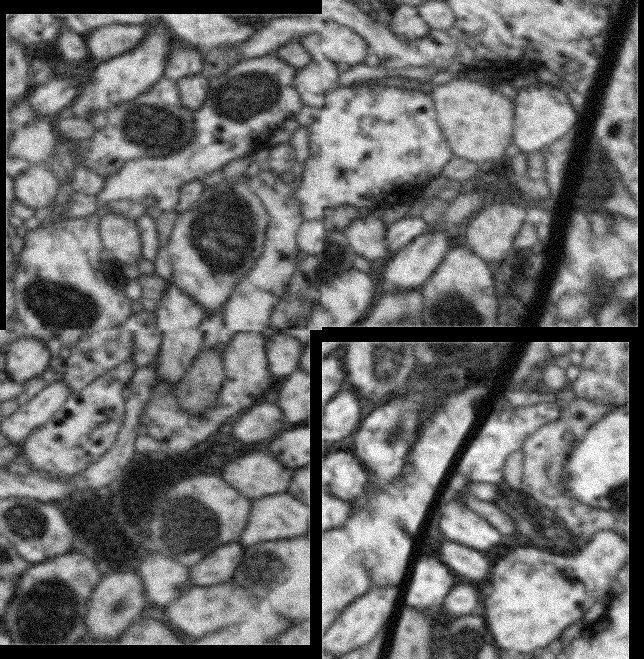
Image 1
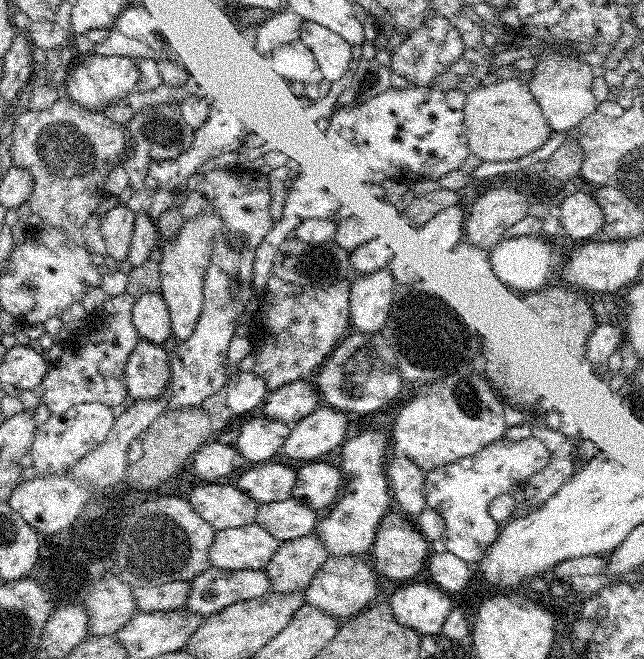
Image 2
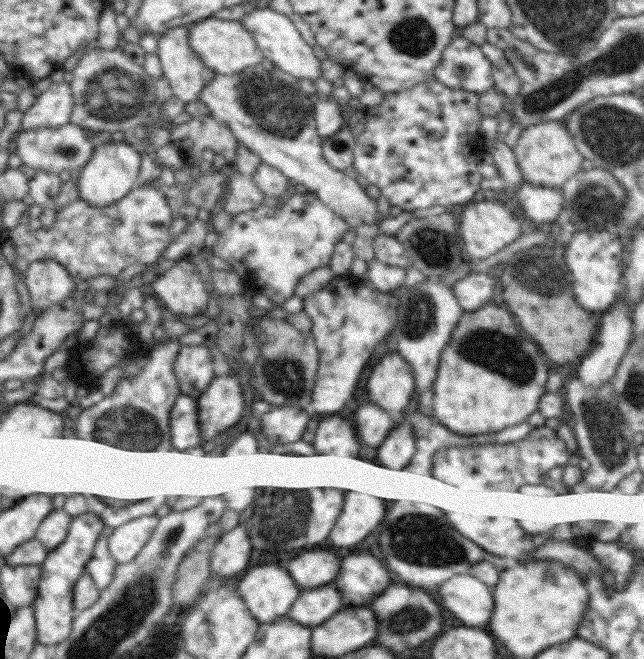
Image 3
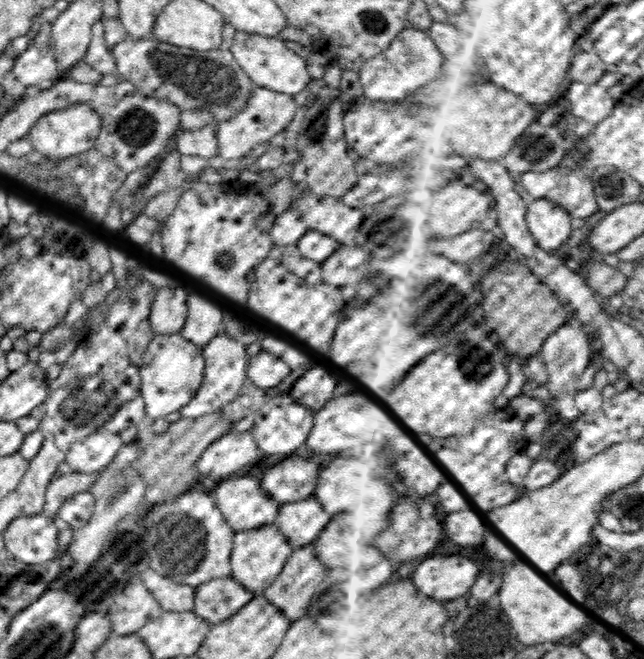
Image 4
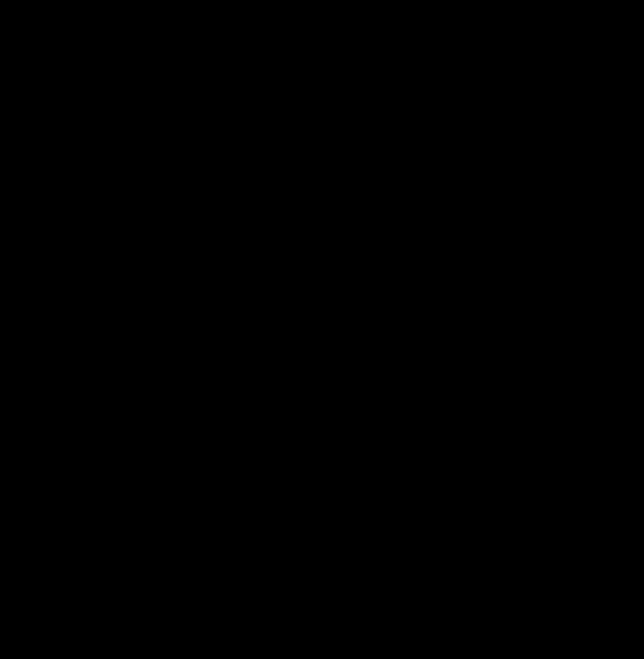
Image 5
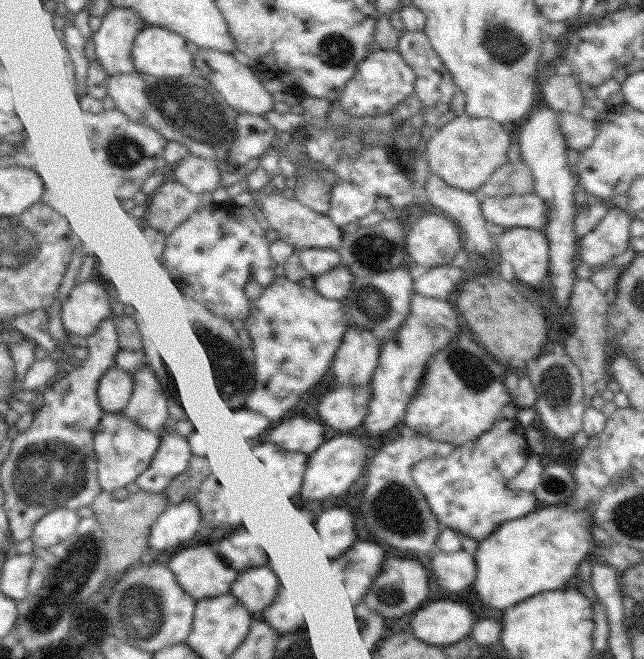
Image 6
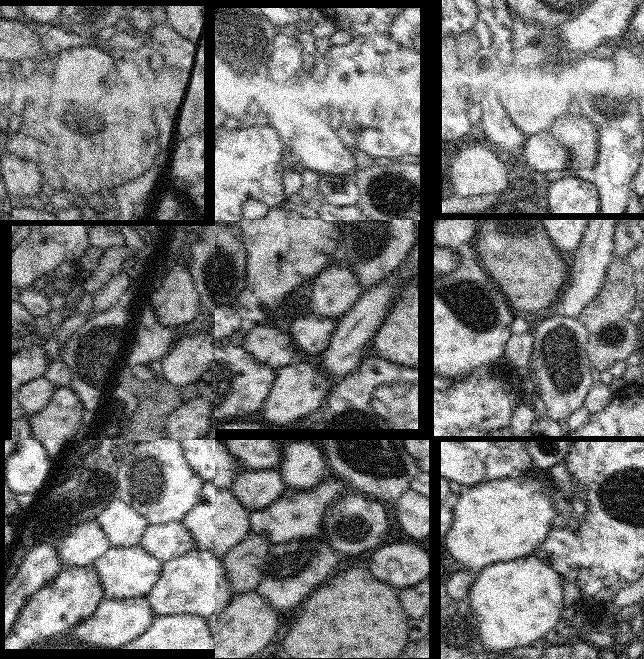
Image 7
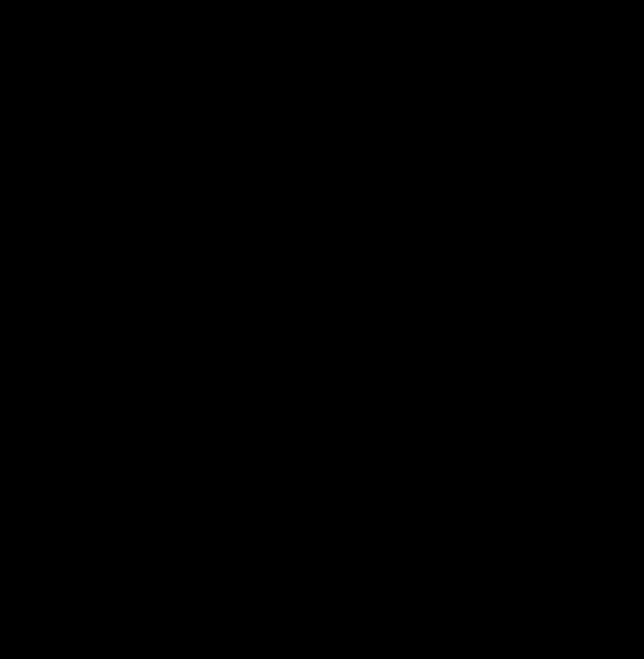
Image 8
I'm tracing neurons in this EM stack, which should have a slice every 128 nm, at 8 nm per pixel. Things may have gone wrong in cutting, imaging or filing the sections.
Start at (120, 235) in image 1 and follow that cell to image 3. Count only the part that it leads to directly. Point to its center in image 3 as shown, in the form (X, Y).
(181, 289)

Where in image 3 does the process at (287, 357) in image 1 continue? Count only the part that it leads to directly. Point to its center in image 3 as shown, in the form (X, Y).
(282, 426)

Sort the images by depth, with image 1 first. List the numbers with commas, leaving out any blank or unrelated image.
1, 2, 4, 6, 7, 3

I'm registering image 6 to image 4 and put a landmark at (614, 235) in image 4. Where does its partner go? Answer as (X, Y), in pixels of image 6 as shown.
(590, 257)

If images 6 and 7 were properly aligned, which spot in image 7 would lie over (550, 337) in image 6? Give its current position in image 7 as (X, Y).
(572, 294)

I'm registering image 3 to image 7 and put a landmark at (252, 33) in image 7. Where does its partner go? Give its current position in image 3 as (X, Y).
(290, 101)

